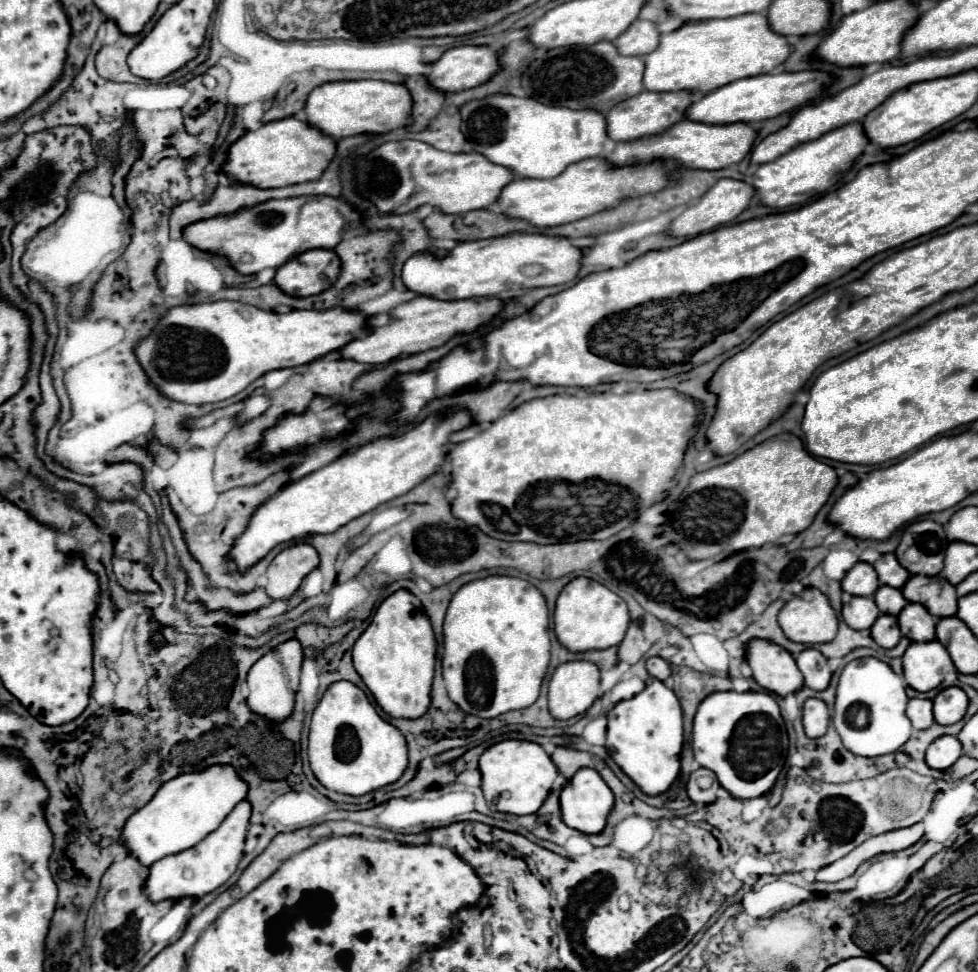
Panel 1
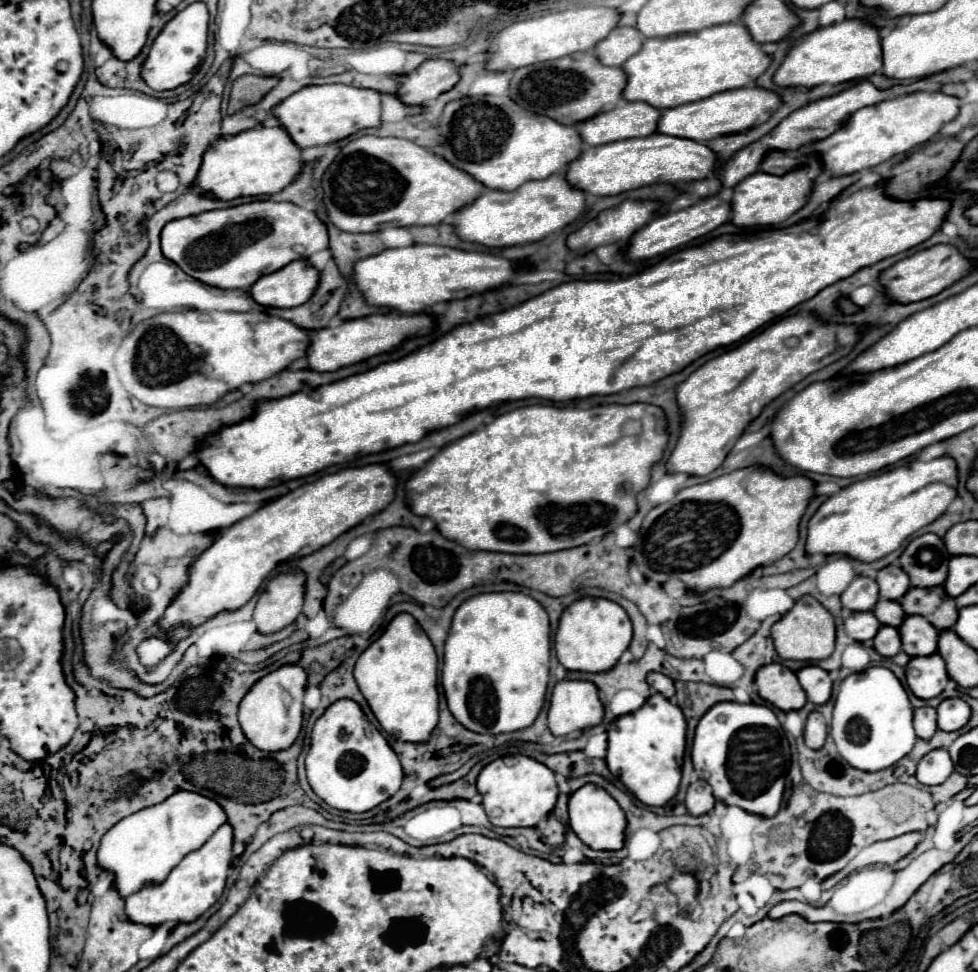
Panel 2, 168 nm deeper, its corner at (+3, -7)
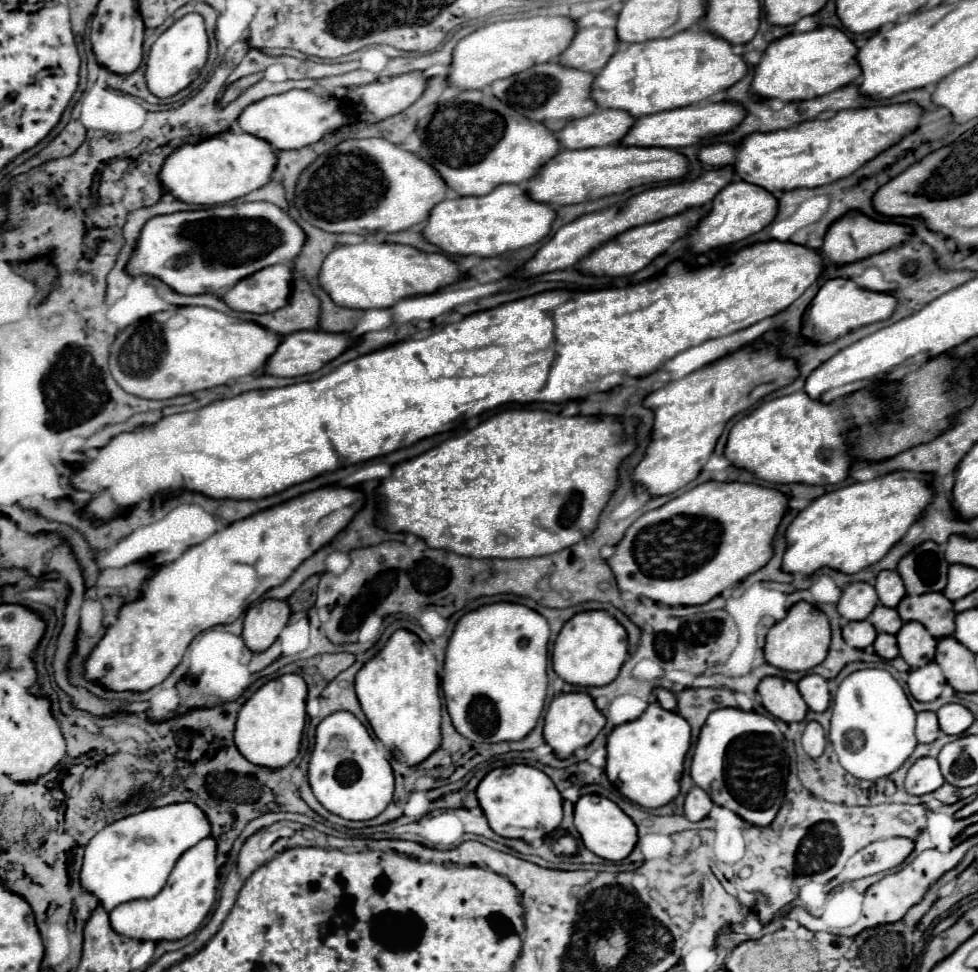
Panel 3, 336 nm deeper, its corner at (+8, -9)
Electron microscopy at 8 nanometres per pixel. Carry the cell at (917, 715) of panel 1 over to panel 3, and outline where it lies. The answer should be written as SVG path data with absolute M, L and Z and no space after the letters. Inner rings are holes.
M919 712L917 714L915 734L917 734L919 742L933 742L933 740L937 740L939 732L941 732L941 728L939 728L935 712Z

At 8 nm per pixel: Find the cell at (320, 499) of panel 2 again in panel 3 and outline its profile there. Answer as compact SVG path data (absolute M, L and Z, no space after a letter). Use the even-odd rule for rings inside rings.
M325 486L269 510L257 512L245 520L233 522L225 530L209 536L205 542L189 548L185 554L181 554L181 558L155 568L153 572L157 574L147 580L141 598L121 606L115 624L107 626L99 644L85 658L85 680L99 682L103 688L113 692L145 692L161 684L179 666L185 648L199 632L217 624L235 622L251 602L259 600L269 588L283 584L303 560L329 544L351 522L363 502L365 496L357 490Z

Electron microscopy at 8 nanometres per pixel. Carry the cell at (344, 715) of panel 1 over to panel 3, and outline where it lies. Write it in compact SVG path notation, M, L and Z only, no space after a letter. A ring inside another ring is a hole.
M337 712L317 726L317 740L309 760L309 784L315 798L333 814L345 820L371 820L393 800L393 770L383 752L377 748L367 728L349 712Z

